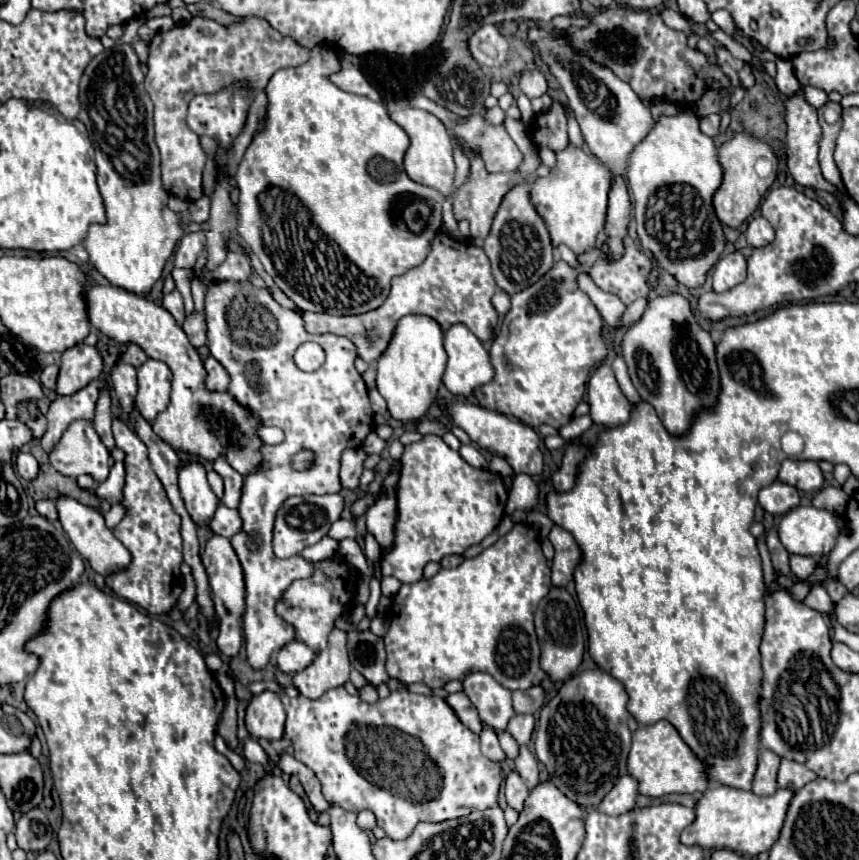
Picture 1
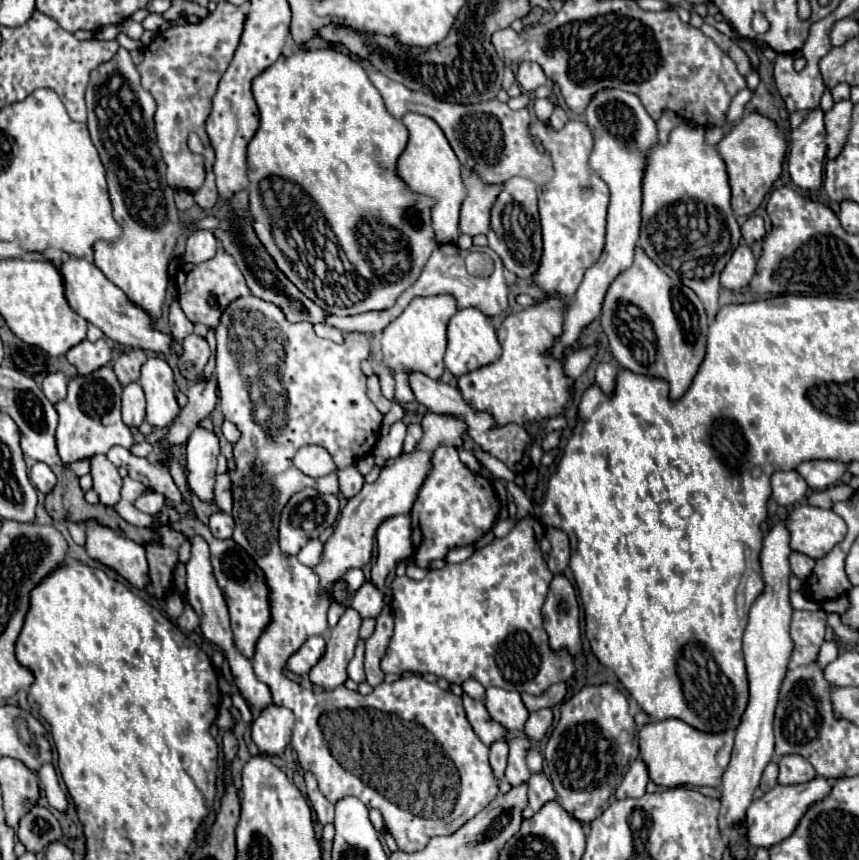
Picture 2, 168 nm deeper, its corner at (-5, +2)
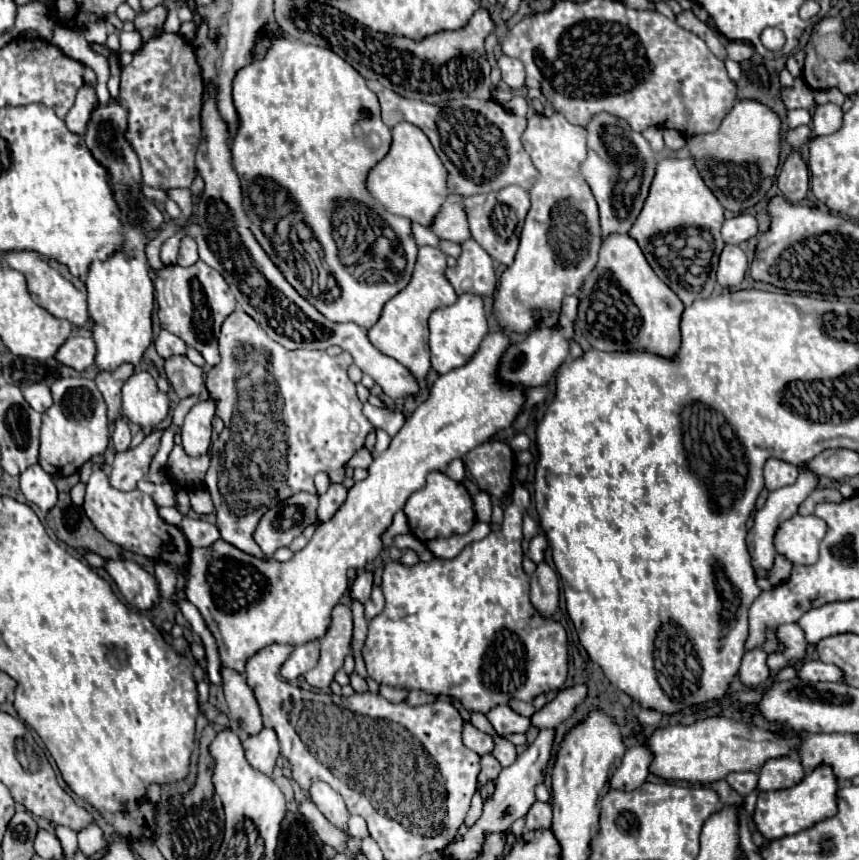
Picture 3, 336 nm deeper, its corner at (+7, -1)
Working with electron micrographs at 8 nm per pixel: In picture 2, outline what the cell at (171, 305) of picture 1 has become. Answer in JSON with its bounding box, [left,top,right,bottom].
[169,300,193,342]

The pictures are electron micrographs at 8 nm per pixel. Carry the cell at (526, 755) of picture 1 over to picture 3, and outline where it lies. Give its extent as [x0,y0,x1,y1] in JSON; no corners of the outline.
[525,801,551,829]

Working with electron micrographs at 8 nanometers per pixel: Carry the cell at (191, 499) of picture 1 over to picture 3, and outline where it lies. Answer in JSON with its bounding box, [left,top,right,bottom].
[181,399,215,457]

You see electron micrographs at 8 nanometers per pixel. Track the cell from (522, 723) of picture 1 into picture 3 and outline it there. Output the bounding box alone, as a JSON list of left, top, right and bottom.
[531,685,587,729]

